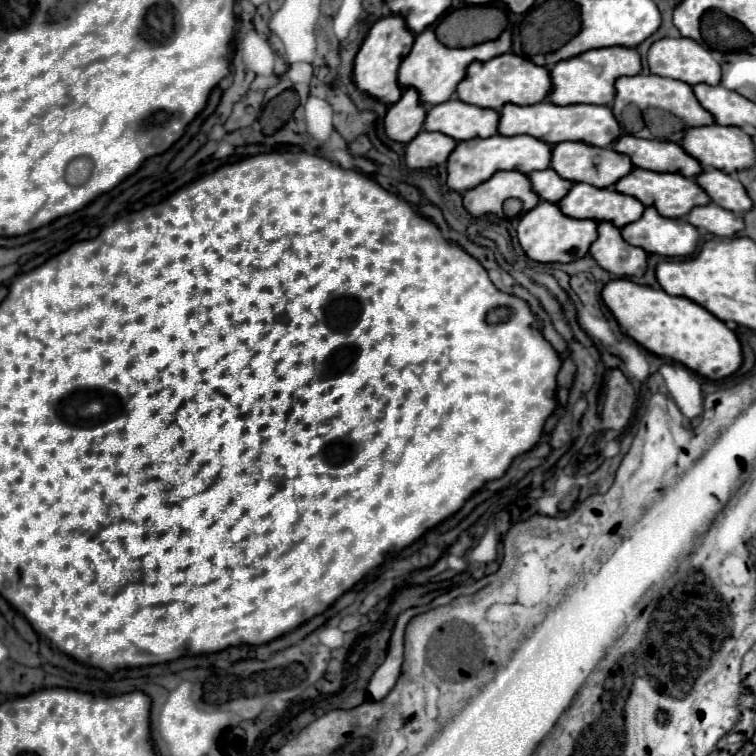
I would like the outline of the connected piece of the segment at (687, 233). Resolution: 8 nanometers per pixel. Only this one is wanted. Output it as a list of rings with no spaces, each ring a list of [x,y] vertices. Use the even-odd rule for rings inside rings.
[[[653,206],[645,208],[641,220],[621,228],[623,238],[651,254],[691,256],[697,248],[699,232],[685,218],[665,218]]]

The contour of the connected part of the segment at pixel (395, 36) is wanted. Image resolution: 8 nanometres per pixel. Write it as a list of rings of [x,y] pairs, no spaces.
[[[393,14],[393,16],[377,20],[371,26],[371,30],[369,30],[369,34],[367,34],[357,58],[355,58],[353,78],[355,78],[357,88],[361,92],[375,96],[377,100],[381,100],[385,104],[395,104],[403,92],[403,88],[397,84],[397,68],[399,68],[401,60],[405,58],[405,54],[409,54],[413,40],[415,40],[415,34],[409,32],[403,16]]]

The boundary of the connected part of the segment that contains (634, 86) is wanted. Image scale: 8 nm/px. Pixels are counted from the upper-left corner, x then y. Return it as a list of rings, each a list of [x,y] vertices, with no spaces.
[[[657,74],[621,76],[617,80],[617,98],[613,102],[613,112],[617,120],[621,118],[619,122],[625,126],[627,132],[639,138],[649,138],[649,140],[679,142],[687,128],[709,126],[715,122],[711,112],[705,112],[705,108],[701,108],[689,84],[681,80],[673,80],[673,78],[663,78]]]

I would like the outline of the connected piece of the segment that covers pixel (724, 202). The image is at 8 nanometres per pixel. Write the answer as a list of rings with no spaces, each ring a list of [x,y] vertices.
[[[709,168],[703,174],[699,174],[695,180],[721,208],[727,208],[737,214],[745,214],[753,208],[753,200],[749,198],[745,186],[731,174]]]

